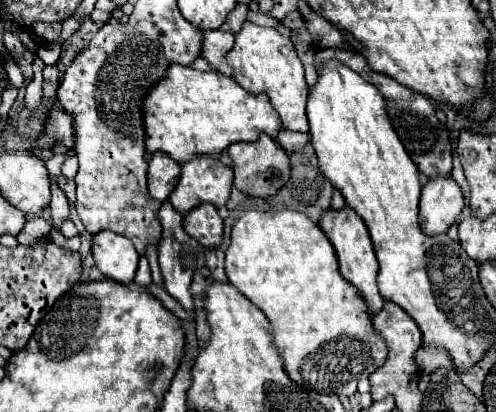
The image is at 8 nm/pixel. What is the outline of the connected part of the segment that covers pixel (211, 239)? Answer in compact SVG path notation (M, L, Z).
M201 203L183 219L185 231L205 247L219 247L223 239L223 219L211 203Z

